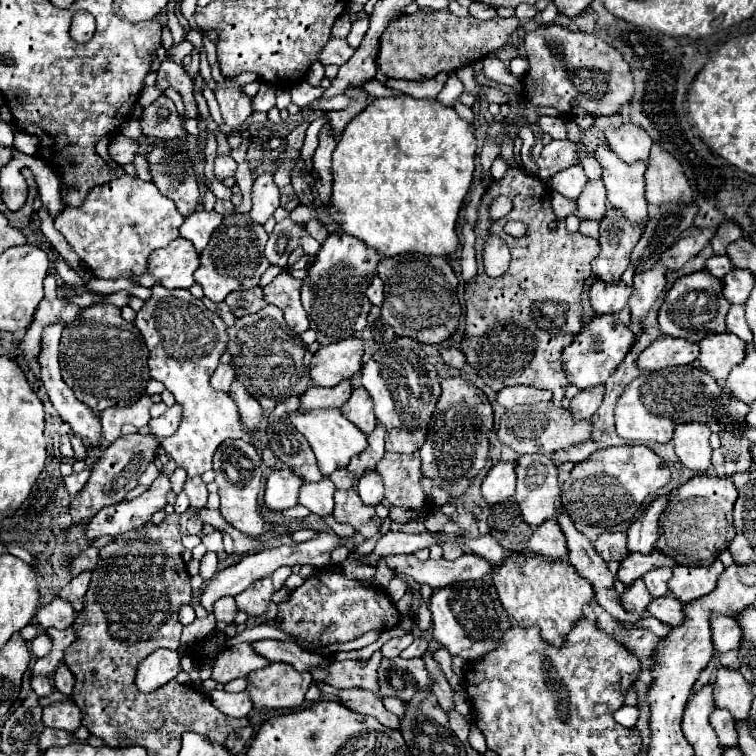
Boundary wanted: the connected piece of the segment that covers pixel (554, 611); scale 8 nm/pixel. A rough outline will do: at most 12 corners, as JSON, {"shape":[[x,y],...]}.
{"shape":[[511,557],[493,573],[505,611],[561,647],[593,589],[565,559]]}

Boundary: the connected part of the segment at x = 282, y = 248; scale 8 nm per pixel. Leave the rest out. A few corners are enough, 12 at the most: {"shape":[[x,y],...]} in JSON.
{"shape":[[291,219],[277,223],[265,247],[271,265],[285,269],[297,245],[317,255],[321,243]]}

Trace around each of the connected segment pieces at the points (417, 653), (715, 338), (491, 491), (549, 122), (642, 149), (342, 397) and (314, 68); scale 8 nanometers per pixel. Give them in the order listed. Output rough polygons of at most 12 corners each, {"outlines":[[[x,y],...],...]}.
{"outlines":[[[417,637],[399,657],[413,659],[427,653],[429,643]],[[731,333],[707,335],[693,365],[723,383],[747,343]],[[497,463],[483,479],[489,505],[515,493],[515,463]],[[541,116],[538,126],[553,140],[567,138],[562,118]],[[607,129],[607,143],[627,163],[647,163],[653,141],[643,129]],[[351,381],[335,387],[309,387],[299,411],[335,409],[351,395]],[[317,61],[307,73],[307,83],[317,87],[325,77],[323,65]]]}

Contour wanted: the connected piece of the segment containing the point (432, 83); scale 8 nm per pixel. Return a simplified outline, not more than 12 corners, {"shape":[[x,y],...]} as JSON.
{"shape":[[451,73],[425,81],[389,79],[387,87],[417,99],[435,99]]}

